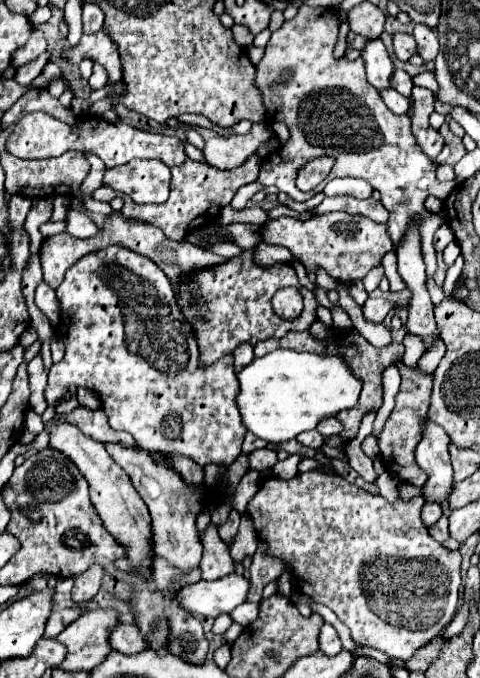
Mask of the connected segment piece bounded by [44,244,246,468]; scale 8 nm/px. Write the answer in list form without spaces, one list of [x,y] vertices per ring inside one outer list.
[[[120,244],[90,252],[80,258],[64,276],[56,295],[62,306],[60,340],[66,346],[64,358],[48,372],[44,398],[54,406],[70,386],[84,386],[98,394],[102,410],[114,430],[126,430],[140,448],[148,452],[182,454],[196,464],[218,464],[228,468],[242,448],[246,426],[242,422],[236,396],[240,392],[232,358],[220,358],[208,368],[198,366],[196,338],[176,306],[176,296],[168,276],[150,258]]]

